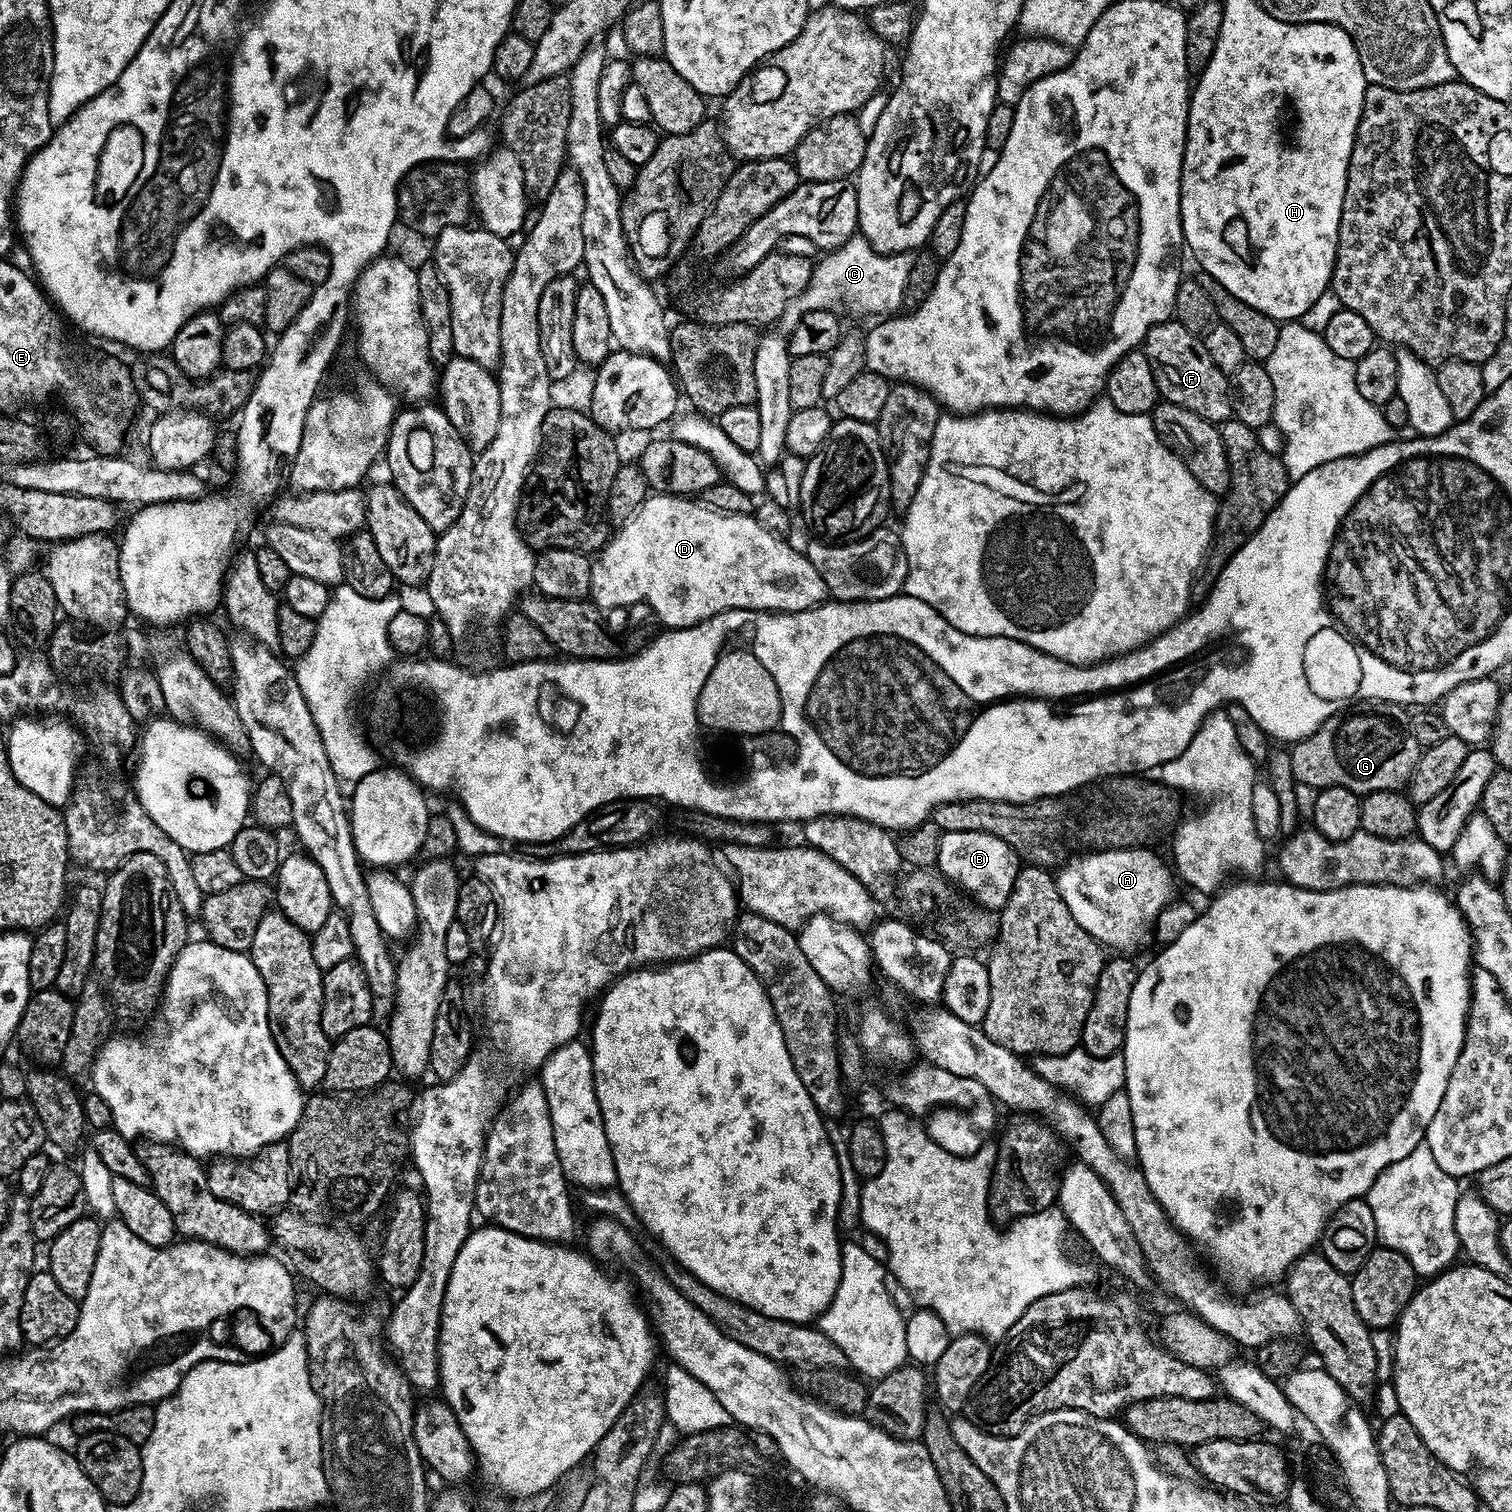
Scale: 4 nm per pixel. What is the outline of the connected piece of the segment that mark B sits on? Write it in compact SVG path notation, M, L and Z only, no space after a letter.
M958 830L941 835L935 867L945 880L967 893L981 908L1000 910L1010 898L1010 890L1014 890L1018 857L1014 849L1002 838L994 838L994 834Z

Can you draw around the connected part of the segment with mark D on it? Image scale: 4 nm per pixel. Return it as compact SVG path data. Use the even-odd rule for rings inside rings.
M652 494L640 505L640 509L635 512L629 520L623 521L619 525L616 537L609 539L604 547L599 549L598 555L592 560L592 590L590 599L597 608L609 610L608 608L624 608L627 604L649 604L656 611L658 619L664 623L665 629L689 628L698 622L708 620L714 614L734 610L735 608L745 608L755 612L801 612L807 608L815 608L816 605L825 603L828 596L828 588L822 582L822 574L814 570L814 566L808 561L807 555L796 548L791 548L787 544L783 535L776 535L768 528L756 520L755 515L739 516L738 514L726 514L719 512L716 508L710 508L707 504L696 498L686 496L670 496L667 494Z

